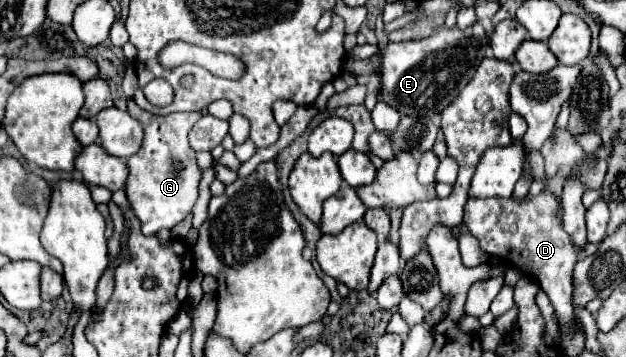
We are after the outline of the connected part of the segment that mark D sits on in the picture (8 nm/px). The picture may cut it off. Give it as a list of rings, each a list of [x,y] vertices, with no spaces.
[[[539,194],[527,202],[513,198],[469,198],[465,204],[463,222],[489,256],[499,256],[503,262],[517,266],[529,276],[535,276],[539,286],[547,292],[561,328],[573,334],[577,322],[571,300],[571,274],[575,262],[579,260],[579,254],[573,248],[569,236],[563,232],[561,222],[555,218],[555,214],[557,200],[551,194]]]

